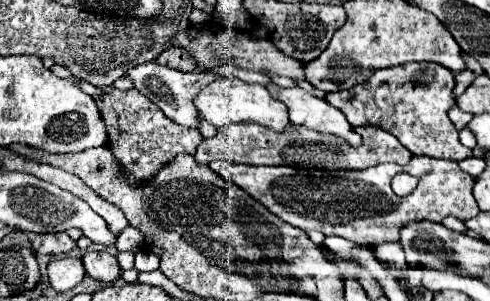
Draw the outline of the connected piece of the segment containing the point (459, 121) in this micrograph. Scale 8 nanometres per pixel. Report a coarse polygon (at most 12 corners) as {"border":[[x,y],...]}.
{"border":[[457,106],[449,108],[449,118],[457,128],[465,128],[473,116]]}

